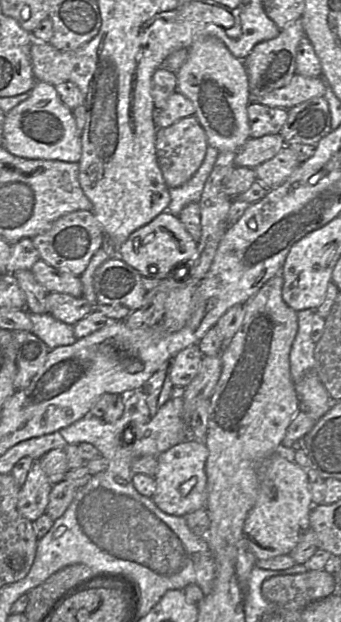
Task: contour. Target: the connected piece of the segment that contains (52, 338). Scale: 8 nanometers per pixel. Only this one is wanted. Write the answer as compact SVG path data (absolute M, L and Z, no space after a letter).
M29 312L29 317L33 324L32 333L43 340L50 350L77 341L73 325L59 321L50 314Z

